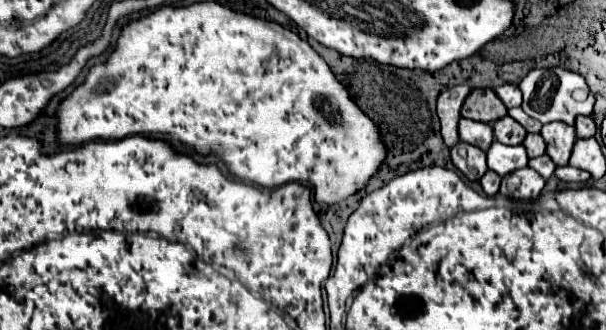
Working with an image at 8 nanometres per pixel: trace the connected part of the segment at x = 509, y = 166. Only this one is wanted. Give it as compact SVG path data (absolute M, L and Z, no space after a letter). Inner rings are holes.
M493 141L493 145L489 147L487 151L487 163L489 163L489 169L499 173L501 177L517 171L517 169L523 169L527 167L527 153L525 153L525 147L523 145L503 145L499 141Z

